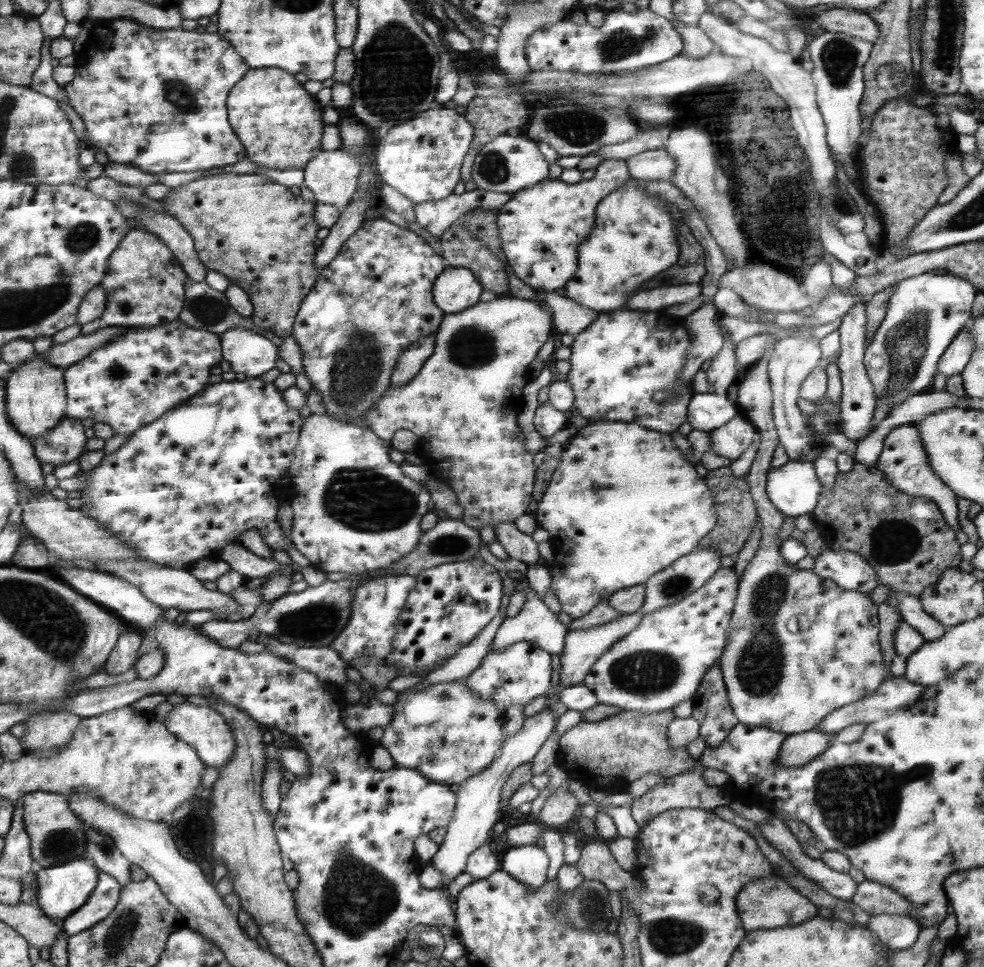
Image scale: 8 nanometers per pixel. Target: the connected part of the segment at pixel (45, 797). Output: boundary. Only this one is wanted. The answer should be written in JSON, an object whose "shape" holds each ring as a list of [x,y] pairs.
{"shape":[[[33,792],[23,797],[23,804],[25,804],[25,828],[32,840],[34,860],[32,867],[35,873],[85,856],[85,852],[88,852],[88,828],[73,813],[67,795]]]}

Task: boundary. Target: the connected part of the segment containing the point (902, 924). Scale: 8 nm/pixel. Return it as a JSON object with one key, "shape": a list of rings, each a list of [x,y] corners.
{"shape":[[[889,913],[870,916],[866,924],[878,936],[881,944],[893,951],[909,948],[921,929],[911,917]]]}

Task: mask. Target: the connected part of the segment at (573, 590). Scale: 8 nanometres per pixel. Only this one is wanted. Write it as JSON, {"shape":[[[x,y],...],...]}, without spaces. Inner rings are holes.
{"shape":[[[597,421],[589,422],[588,425],[580,428],[576,435],[569,439],[560,454],[560,466],[552,474],[545,494],[541,497],[536,506],[534,521],[536,526],[549,532],[549,542],[554,548],[553,562],[548,566],[552,575],[551,589],[560,604],[560,610],[568,614],[573,620],[581,618],[587,614],[598,600],[607,600],[607,597],[615,590],[629,588],[638,584],[643,584],[653,574],[675,563],[683,555],[697,549],[698,544],[708,534],[716,524],[717,515],[715,505],[712,503],[711,493],[705,488],[703,479],[699,480],[695,470],[691,468],[691,463],[685,462],[679,454],[679,449],[675,450],[669,434],[659,434],[654,429],[647,429],[643,425],[635,423],[624,423],[621,421]]]}

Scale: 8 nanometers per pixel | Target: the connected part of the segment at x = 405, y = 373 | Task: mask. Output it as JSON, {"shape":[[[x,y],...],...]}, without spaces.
{"shape":[[[435,334],[409,345],[408,350],[400,356],[394,367],[390,386],[403,386],[409,380],[413,380],[423,361],[433,352],[433,346],[435,346]]]}

